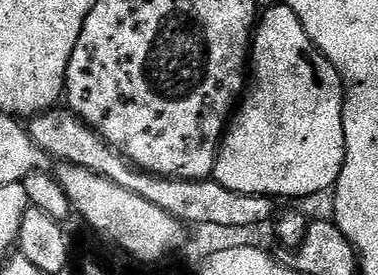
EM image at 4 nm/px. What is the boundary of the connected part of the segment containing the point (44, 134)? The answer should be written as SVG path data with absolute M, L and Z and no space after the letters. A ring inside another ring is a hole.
M69 109L59 110L41 111L38 115L30 116L26 124L31 140L52 160L89 169L121 185L121 189L129 189L129 193L137 193L137 197L153 201L153 205L165 209L185 225L200 223L203 227L255 227L258 223L270 224L276 218L276 200L270 195L233 193L233 189L225 189L225 185L215 182L214 178L176 179L152 175L151 172L134 166L104 141L98 131L94 131L83 119L78 119Z

